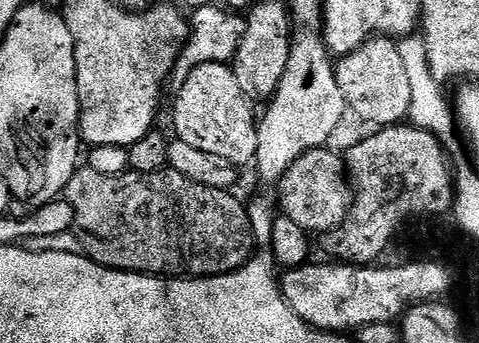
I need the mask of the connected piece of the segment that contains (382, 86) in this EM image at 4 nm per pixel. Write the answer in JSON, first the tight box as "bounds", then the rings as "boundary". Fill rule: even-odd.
{"bounds":[335,36,412,126],"boundary":[[[372,36],[349,55],[338,57],[335,77],[348,109],[361,118],[382,126],[402,124],[408,119],[412,88],[409,86],[408,73],[405,71],[398,43],[392,37]]]}

